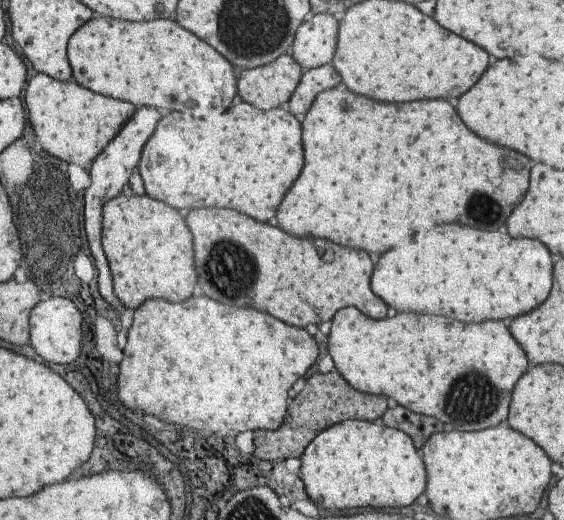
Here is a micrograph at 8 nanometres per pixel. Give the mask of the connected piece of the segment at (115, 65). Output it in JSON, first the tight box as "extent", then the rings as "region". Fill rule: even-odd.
{"extent":[67,16,238,120],"region":[[[94,16],[70,36],[67,55],[73,80],[80,86],[110,98],[131,102],[137,107],[162,108],[187,113],[197,119],[215,120],[233,105],[234,98],[238,98],[232,64],[212,45],[200,40],[195,33],[188,32],[175,19],[132,22]]]}

